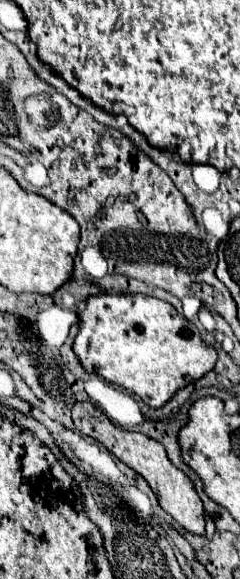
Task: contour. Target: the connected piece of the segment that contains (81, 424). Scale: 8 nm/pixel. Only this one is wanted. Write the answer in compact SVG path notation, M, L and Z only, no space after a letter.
M91 401L85 403L75 403L73 405L73 423L75 427L87 435L87 437L95 437L103 447L107 447L117 459L121 459L125 465L129 465L133 471L137 471L153 489L161 509L165 513L169 513L183 529L187 529L189 533L195 535L205 535L205 511L203 511L203 503L199 499L199 495L195 493L189 477L185 473L181 473L169 459L165 453L165 447L153 439L149 439L143 433L131 433L131 431L123 431L119 427L115 427L113 423L109 423L107 415L93 405Z

